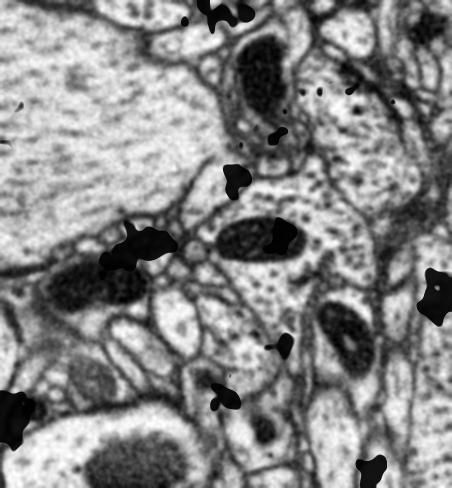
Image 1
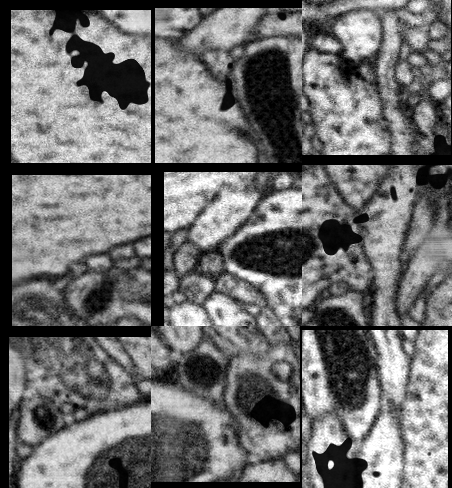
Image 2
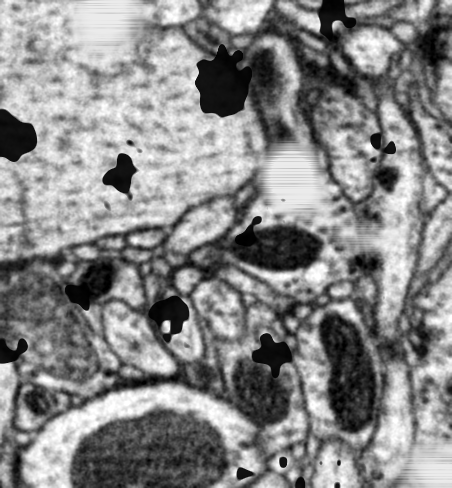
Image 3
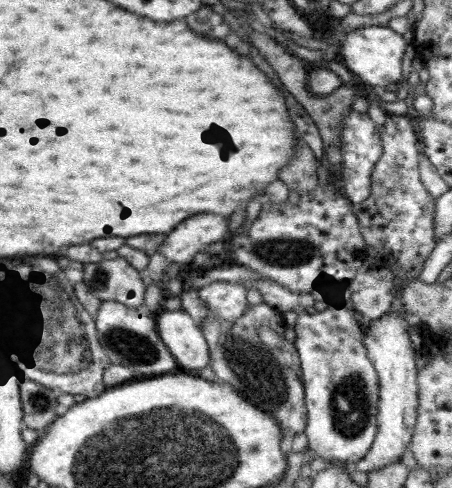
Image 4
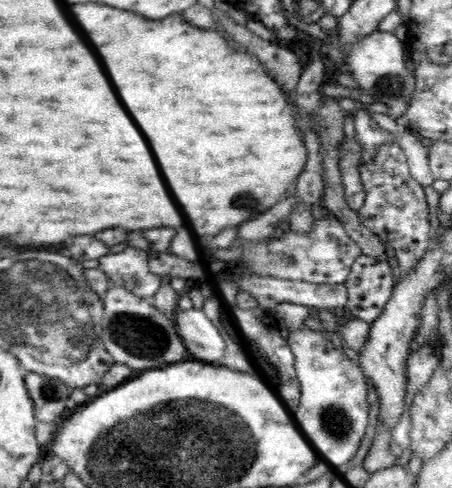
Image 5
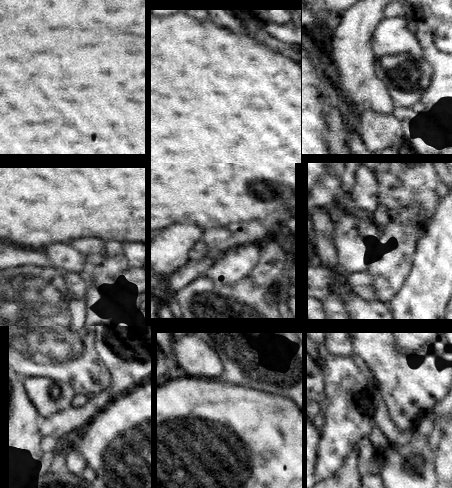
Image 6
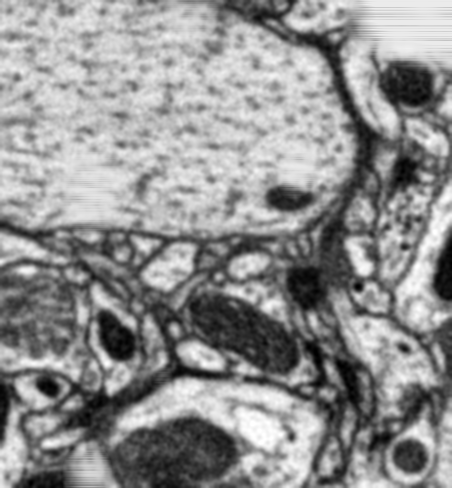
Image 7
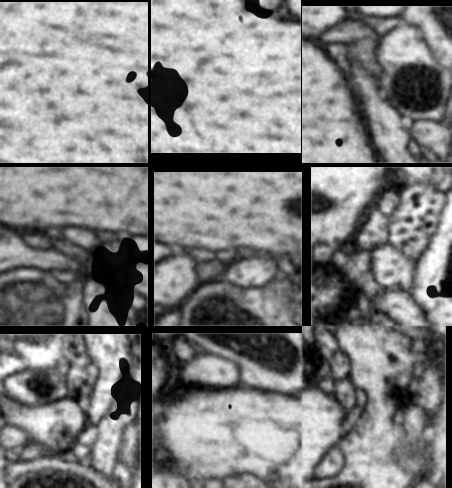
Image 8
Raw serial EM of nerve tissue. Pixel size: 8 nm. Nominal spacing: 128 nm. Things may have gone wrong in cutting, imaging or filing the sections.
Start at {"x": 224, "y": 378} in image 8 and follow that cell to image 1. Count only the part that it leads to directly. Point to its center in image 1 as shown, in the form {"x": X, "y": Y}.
{"x": 173, "y": 312}

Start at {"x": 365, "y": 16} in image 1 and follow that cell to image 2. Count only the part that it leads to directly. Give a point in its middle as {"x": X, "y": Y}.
{"x": 360, "y": 32}

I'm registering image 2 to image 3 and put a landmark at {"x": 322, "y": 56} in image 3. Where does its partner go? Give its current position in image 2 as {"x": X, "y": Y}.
{"x": 320, "y": 48}

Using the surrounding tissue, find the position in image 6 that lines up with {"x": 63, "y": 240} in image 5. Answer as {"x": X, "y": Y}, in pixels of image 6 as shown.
{"x": 49, "y": 250}

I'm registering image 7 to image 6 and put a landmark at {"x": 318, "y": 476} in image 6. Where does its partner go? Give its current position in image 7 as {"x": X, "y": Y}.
{"x": 312, "y": 469}

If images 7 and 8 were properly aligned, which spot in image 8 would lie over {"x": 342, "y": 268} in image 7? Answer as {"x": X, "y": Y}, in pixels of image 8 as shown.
{"x": 351, "y": 271}

